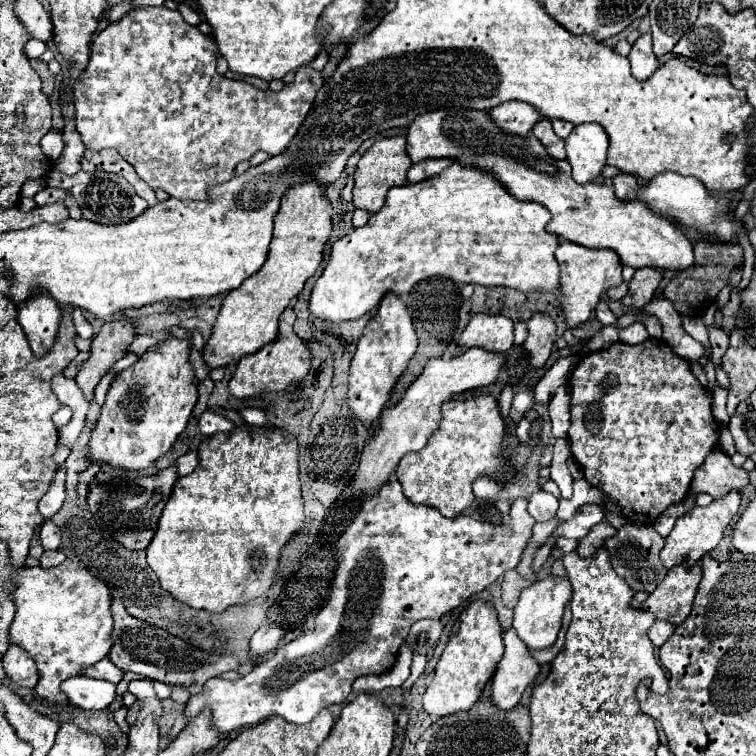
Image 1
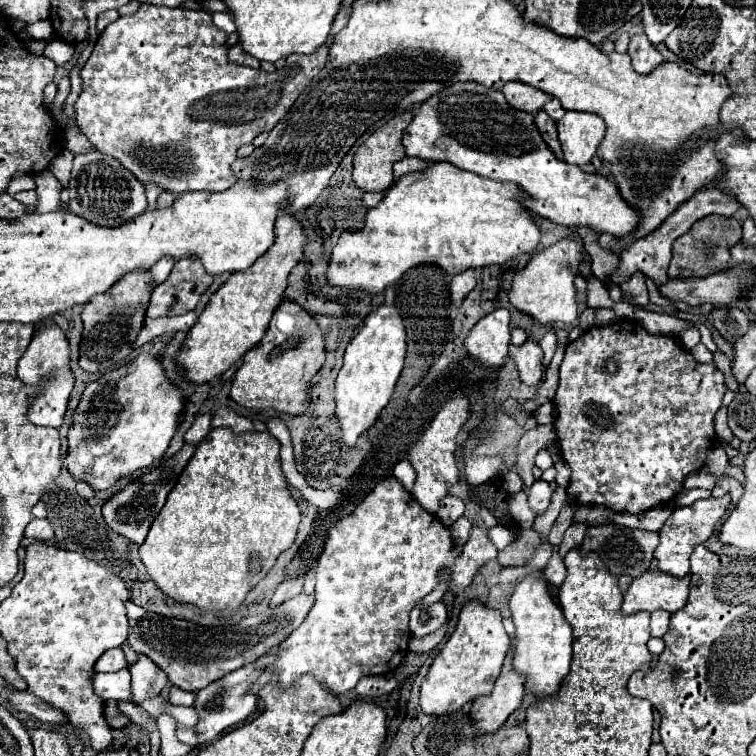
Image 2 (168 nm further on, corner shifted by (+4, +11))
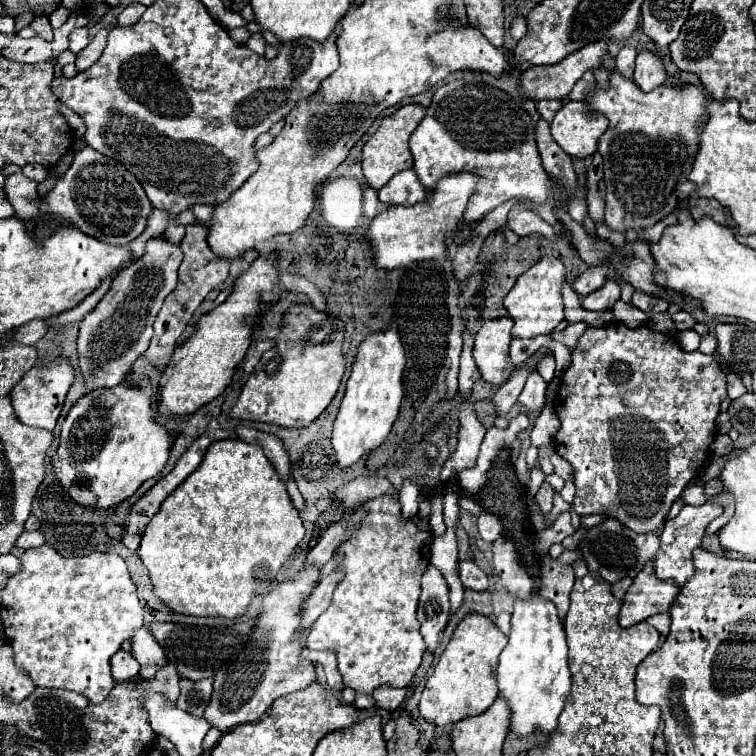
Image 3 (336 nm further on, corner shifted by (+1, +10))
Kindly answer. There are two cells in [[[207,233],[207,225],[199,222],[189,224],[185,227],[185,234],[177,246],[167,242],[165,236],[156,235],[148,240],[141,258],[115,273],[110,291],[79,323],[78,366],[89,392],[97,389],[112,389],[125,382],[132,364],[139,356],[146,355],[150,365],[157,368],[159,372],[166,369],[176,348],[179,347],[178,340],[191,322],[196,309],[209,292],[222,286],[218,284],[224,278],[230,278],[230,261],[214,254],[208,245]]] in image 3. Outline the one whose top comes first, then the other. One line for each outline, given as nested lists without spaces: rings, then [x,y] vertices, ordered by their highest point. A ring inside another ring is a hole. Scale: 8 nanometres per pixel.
[[[201,223],[189,224],[185,227],[185,234],[179,244],[183,253],[182,263],[178,269],[177,286],[165,298],[162,309],[158,311],[154,321],[154,333],[152,341],[145,355],[150,365],[157,368],[159,372],[166,369],[166,365],[172,359],[176,348],[179,347],[178,340],[184,334],[186,326],[191,322],[193,314],[201,305],[204,298],[212,290],[220,288],[220,282],[224,278],[230,278],[229,266],[230,261],[221,258],[210,248],[207,242],[207,225]]]
[[[163,235],[150,238],[143,256],[115,273],[110,291],[81,320],[77,340],[78,366],[89,392],[119,386],[127,379],[134,361],[145,355],[152,341],[158,311],[177,286],[182,259],[179,245],[173,246]]]

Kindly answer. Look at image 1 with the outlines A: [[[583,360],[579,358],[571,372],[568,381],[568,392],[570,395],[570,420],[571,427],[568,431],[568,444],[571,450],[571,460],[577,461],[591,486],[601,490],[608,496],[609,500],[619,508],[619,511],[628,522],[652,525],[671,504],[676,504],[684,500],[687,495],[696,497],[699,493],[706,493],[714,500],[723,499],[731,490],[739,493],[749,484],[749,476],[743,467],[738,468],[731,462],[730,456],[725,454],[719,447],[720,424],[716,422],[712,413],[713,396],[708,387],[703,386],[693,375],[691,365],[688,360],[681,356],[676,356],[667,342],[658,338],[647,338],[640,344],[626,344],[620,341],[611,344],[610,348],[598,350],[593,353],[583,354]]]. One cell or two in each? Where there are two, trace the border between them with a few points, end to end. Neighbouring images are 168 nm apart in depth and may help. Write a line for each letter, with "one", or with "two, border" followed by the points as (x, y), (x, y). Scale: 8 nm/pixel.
A: two, border (718, 446), (705, 457), (702, 464), (693, 473), (688, 494)

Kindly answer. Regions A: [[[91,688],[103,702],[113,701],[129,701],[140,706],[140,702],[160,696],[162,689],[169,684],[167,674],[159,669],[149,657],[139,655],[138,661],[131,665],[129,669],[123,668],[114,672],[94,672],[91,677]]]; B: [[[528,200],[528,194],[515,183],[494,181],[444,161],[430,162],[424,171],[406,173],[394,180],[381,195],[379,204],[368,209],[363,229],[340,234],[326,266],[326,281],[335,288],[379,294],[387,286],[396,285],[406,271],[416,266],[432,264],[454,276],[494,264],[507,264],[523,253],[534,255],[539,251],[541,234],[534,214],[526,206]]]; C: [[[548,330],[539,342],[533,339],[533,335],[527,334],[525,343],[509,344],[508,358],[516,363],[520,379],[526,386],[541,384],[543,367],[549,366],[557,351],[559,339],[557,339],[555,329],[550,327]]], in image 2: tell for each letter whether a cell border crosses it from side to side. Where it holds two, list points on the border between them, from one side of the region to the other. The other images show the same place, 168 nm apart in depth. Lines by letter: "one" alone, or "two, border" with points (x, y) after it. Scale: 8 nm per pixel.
A: two, border (128, 669), (131, 677), (130, 693), (132, 701)
B: one
C: two, border (538, 342), (538, 346), (542, 350), (542, 364), (544, 366)

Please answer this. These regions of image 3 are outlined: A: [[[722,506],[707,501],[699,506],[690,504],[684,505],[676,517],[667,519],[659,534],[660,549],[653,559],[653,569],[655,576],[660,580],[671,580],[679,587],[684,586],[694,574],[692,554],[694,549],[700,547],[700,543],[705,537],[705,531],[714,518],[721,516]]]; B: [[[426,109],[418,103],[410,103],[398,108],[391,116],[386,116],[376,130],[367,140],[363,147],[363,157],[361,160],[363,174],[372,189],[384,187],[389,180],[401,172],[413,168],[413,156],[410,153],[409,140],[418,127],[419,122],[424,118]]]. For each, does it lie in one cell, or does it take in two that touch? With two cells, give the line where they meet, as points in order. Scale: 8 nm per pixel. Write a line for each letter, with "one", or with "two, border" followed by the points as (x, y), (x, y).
A: one
B: one

